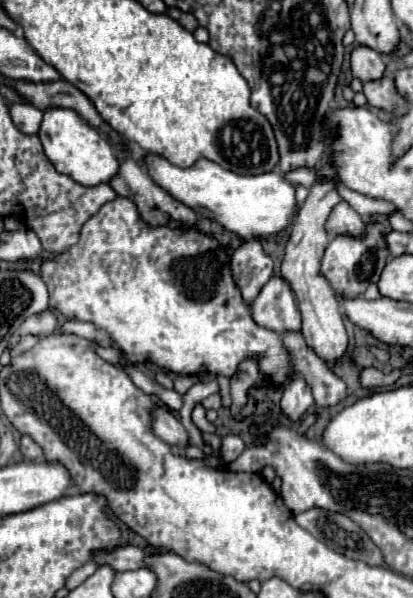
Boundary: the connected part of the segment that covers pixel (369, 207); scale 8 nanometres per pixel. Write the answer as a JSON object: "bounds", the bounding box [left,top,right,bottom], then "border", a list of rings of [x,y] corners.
{"bounds":[340,184,394,216],"border":[[[340,184],[340,196],[342,200],[346,200],[356,212],[360,212],[360,216],[368,216],[368,214],[388,214],[388,212],[394,212],[394,204],[388,204],[384,200],[376,200],[376,198],[368,198],[360,192],[354,192],[350,188],[346,188],[344,184]]]}

